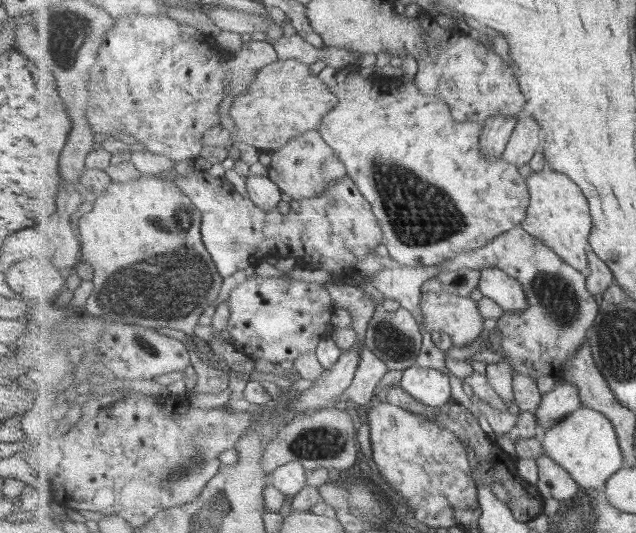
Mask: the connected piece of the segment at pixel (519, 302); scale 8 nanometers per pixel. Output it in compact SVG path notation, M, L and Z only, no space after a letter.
M498 267L482 269L479 291L499 304L504 312L512 314L528 309L528 296L522 284Z

